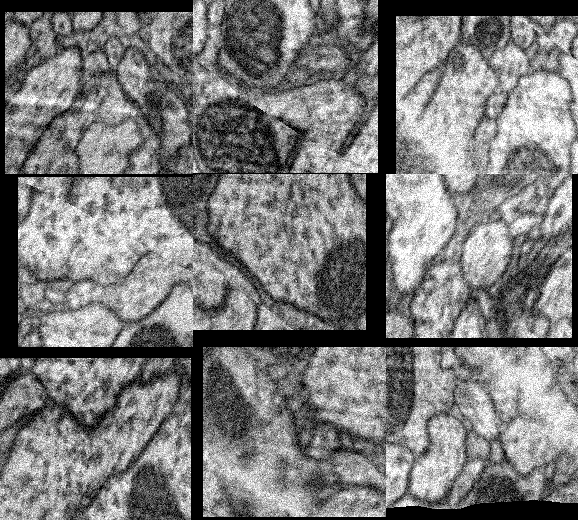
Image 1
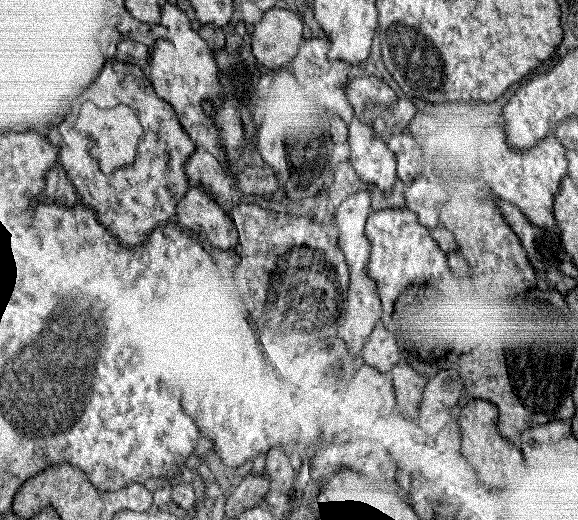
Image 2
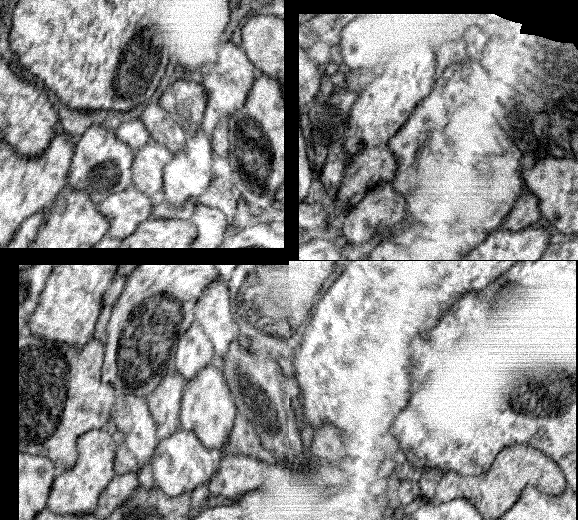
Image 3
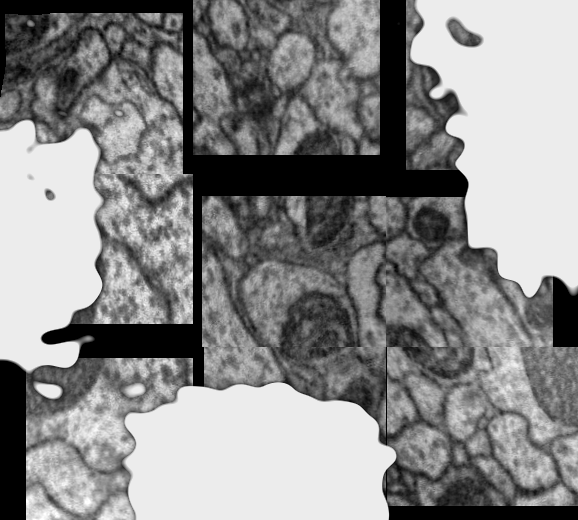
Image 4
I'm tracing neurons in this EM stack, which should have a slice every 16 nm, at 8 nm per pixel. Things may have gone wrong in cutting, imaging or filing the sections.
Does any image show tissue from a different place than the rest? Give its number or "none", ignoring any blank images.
none

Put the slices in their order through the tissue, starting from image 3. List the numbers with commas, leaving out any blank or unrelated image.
3, 2, 4, 1

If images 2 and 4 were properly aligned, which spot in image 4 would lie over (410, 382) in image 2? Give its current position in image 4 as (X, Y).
(428, 394)

